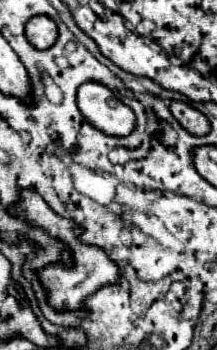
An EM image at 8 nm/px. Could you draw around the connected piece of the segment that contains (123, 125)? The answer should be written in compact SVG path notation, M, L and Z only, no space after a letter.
M89 81L79 87L77 105L83 117L99 131L115 137L125 137L135 129L135 113L121 103L113 91L101 83Z

